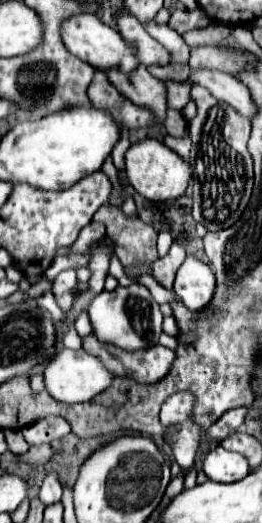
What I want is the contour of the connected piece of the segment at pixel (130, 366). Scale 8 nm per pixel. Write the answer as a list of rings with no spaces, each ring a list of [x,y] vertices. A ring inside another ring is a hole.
[[[94,334],[82,336],[82,348],[90,354],[102,356],[116,376],[130,376],[148,384],[166,376],[174,360],[174,350],[160,344],[154,344],[154,348],[142,348],[142,352],[126,352],[114,344],[102,344]]]

